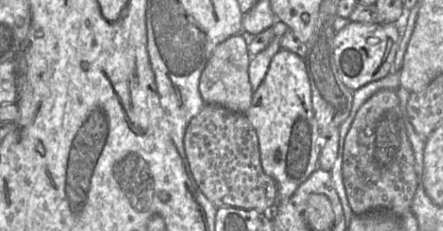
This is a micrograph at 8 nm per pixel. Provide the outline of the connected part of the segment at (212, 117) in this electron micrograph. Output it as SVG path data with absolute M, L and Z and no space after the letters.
M205 104L184 134L184 161L198 189L217 207L272 212L278 203L275 180L261 166L258 136L244 113Z

